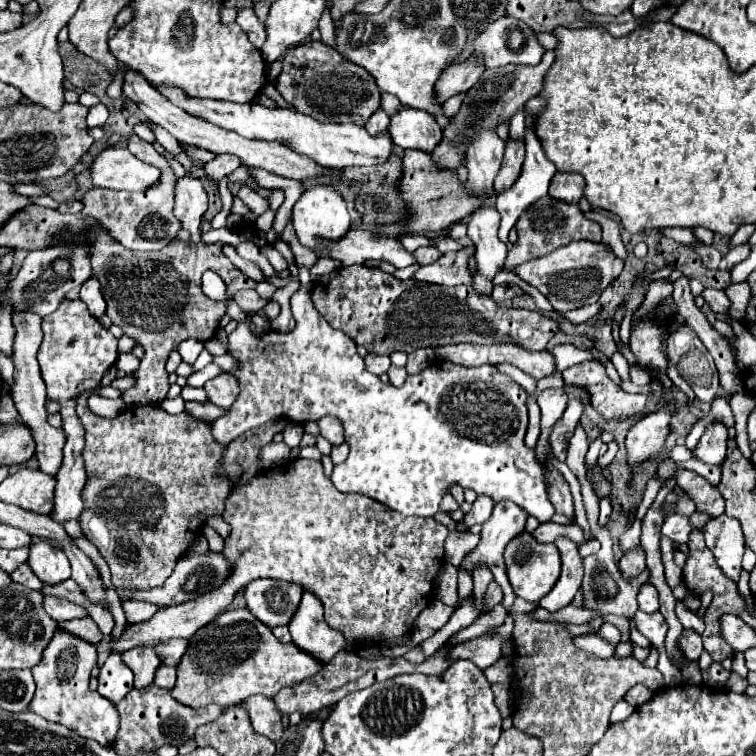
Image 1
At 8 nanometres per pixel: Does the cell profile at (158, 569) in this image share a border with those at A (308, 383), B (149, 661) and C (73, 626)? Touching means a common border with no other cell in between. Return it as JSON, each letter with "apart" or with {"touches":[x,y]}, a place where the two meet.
{"A":{"touches":[215,438]},"B":"apart","C":"apart"}

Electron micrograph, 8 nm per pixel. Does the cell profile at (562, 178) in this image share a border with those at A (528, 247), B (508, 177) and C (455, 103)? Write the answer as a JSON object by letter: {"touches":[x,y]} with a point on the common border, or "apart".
{"A":{"touches":[561,199]},"B":"apart","C":"apart"}

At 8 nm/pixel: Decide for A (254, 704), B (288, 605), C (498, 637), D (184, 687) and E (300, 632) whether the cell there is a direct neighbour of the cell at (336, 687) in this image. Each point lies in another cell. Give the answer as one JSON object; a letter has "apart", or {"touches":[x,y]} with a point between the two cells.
{"A":{"touches":[277,706]},"B":"apart","C":{"touches":[448,655]},"D":{"touches":[299,682]},"E":{"touches":[338,653]}}

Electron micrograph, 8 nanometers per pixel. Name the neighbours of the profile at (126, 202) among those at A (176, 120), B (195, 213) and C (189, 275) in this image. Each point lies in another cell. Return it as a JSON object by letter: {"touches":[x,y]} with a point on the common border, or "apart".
{"A":"apart","B":{"touches":[174,204]},"C":{"touches":[126,247]}}

